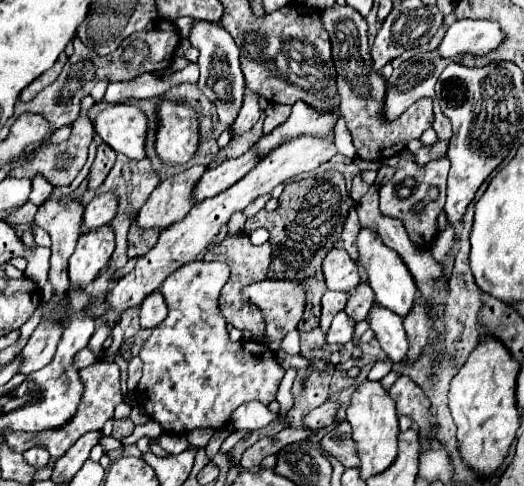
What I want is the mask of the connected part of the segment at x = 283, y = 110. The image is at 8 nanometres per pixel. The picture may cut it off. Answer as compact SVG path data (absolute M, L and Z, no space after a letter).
M271 103L267 109L265 109L265 125L263 125L263 133L269 133L273 131L275 127L279 127L281 123L285 123L285 117L289 117L289 111L291 111L291 105L277 105L277 103Z

